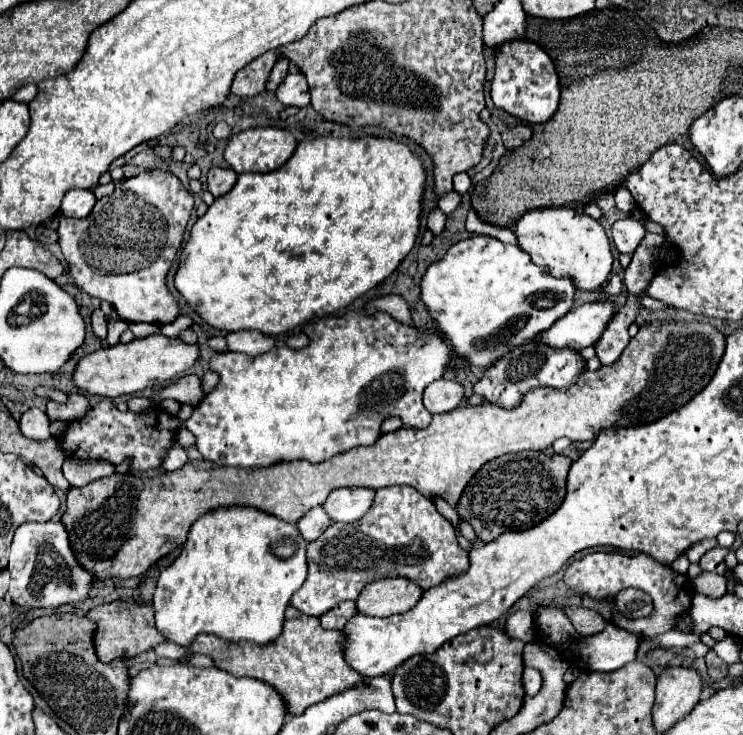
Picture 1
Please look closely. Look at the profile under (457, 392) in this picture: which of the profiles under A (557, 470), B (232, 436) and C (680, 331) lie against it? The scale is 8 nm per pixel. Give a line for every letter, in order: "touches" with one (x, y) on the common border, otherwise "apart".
A: apart
B: touches (423, 395)
C: touches (448, 410)

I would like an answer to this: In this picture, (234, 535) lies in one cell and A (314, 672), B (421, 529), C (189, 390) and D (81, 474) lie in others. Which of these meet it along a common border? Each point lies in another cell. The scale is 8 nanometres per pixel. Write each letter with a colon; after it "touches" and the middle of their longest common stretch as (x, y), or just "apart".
A: touches (234, 642)
B: touches (306, 576)
C: apart
D: apart

